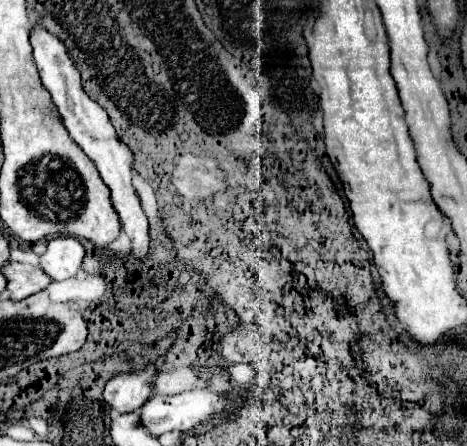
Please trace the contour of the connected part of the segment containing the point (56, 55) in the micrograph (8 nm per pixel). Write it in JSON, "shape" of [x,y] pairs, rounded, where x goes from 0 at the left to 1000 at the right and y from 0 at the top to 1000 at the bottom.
{"shape":[[[73,58],[69,76],[64,76],[64,94],[69,94],[69,108],[73,108],[73,135],[77,135],[77,148],[81,148],[86,179],[94,188],[94,197],[107,206],[116,233],[124,238],[150,309],[206,368],[218,404],[227,408],[227,417],[240,430],[240,457],[244,457],[244,466],[257,484],[261,511],[283,538],[283,570],[291,578],[308,578],[313,565],[317,565],[317,538],[321,538],[317,534],[317,489],[313,489],[313,480],[300,462],[300,448],[291,439],[291,426],[283,417],[287,350],[283,350],[278,332],[270,332],[270,323],[257,318],[244,283],[236,278],[236,265],[231,265],[227,247],[210,229],[193,224],[193,215],[184,215],[184,206],[176,197],[171,161],[167,161],[158,135],[150,130],[150,121],[141,117],[141,103],[133,99],[133,90],[111,81],[99,63]]]}

